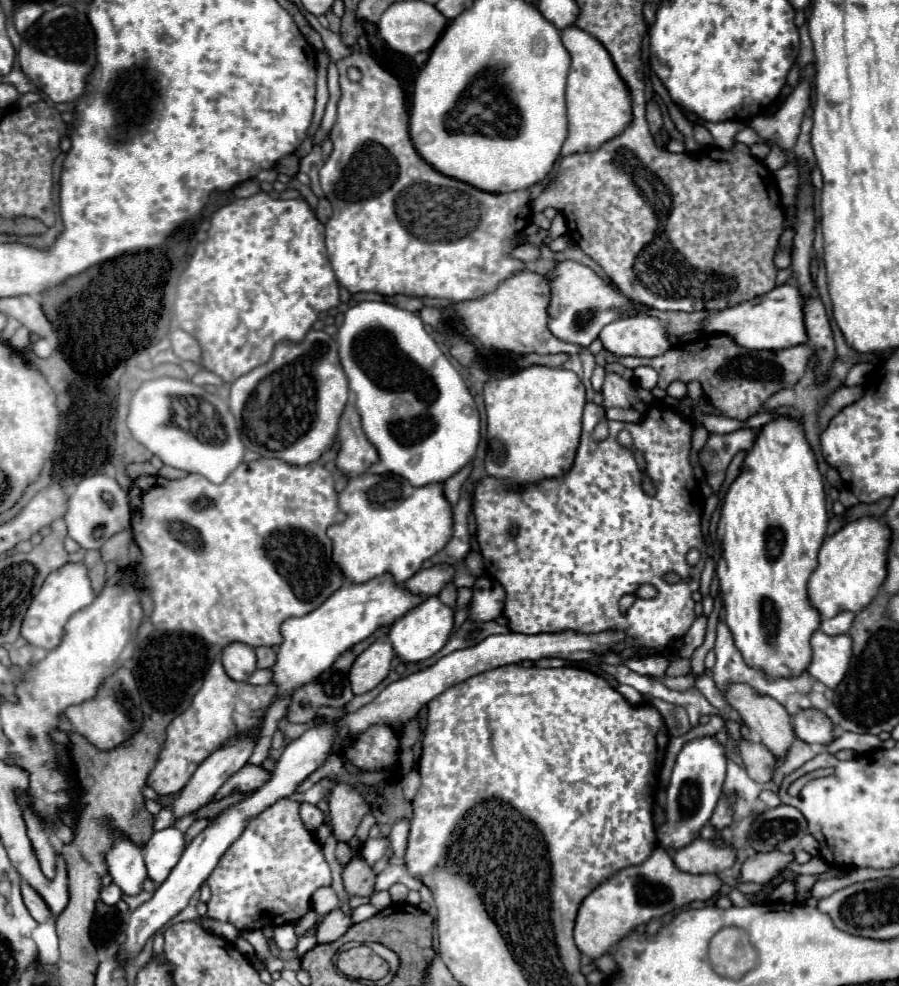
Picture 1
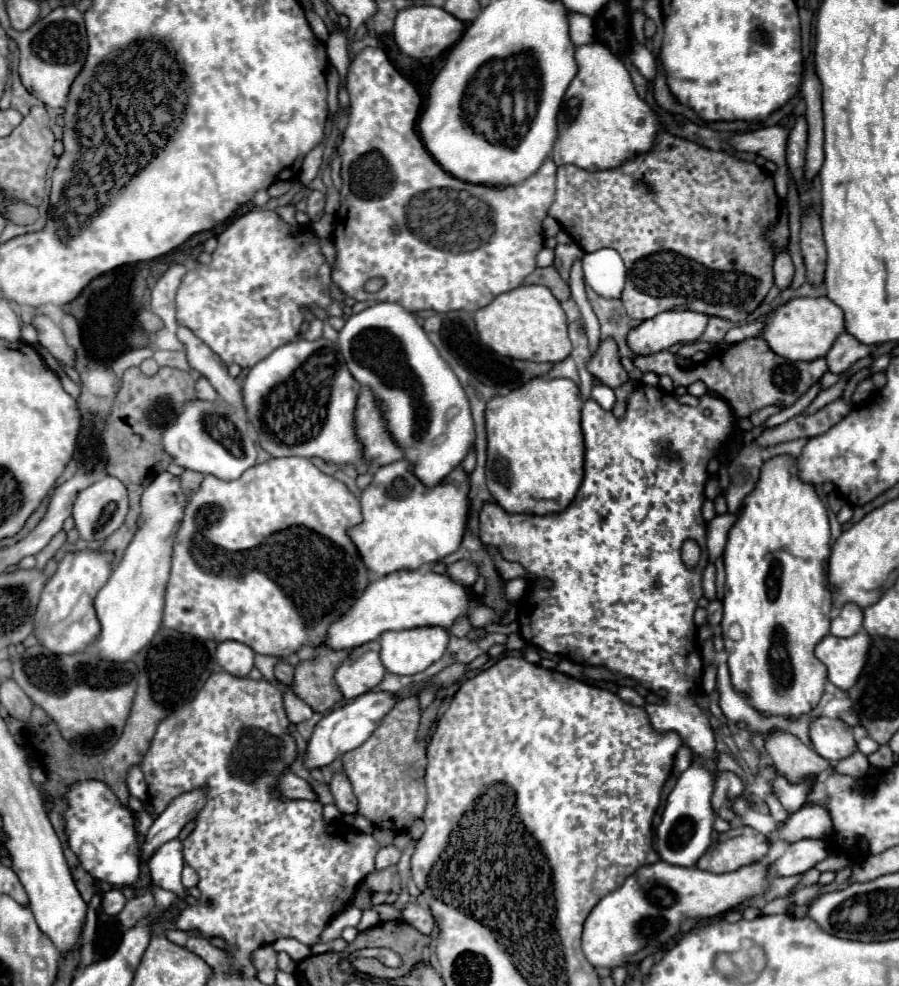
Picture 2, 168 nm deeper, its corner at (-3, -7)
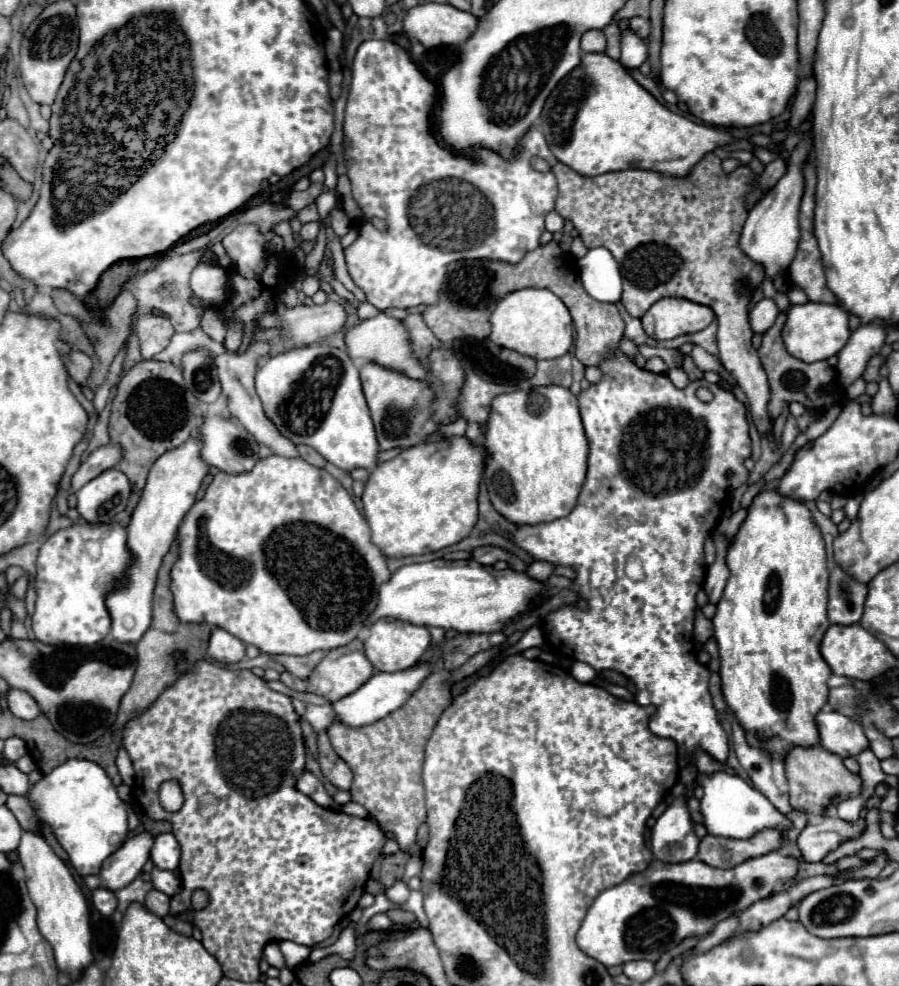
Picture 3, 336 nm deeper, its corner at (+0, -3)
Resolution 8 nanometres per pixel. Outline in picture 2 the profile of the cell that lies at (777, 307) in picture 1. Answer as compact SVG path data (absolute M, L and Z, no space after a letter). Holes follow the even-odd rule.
M794 297L768 315L760 337L768 341L768 347L784 359L812 361L816 357L824 357L842 331L844 313L828 297Z

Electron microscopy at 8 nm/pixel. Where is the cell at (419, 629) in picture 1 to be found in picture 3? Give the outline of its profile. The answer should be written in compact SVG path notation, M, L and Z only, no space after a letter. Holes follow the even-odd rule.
M375 621L369 627L369 635L365 639L365 655L373 663L377 671L403 671L413 667L417 661L421 661L423 653L431 645L431 635L427 627L409 625L405 621Z

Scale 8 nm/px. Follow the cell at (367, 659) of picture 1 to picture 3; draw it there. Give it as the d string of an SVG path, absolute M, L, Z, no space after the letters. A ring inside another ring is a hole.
M355 639L353 643L349 643L345 647L337 647L337 649L331 649L325 653L323 661L307 677L307 691L321 695L321 697L329 699L331 703L335 703L343 697L351 695L353 691L357 691L371 675L373 675L373 665L365 657L363 643L359 639Z

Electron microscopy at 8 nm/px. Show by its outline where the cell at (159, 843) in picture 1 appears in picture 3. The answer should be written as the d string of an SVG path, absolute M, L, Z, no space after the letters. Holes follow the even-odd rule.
M161 833L155 837L155 843L151 847L151 861L159 867L159 869L167 869L167 871L175 871L179 865L179 843L173 837L173 833Z

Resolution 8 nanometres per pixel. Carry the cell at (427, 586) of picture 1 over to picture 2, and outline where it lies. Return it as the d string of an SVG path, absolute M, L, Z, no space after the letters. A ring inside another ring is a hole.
M456 561L446 567L446 575L464 587L472 587L478 579L478 567L470 561Z

